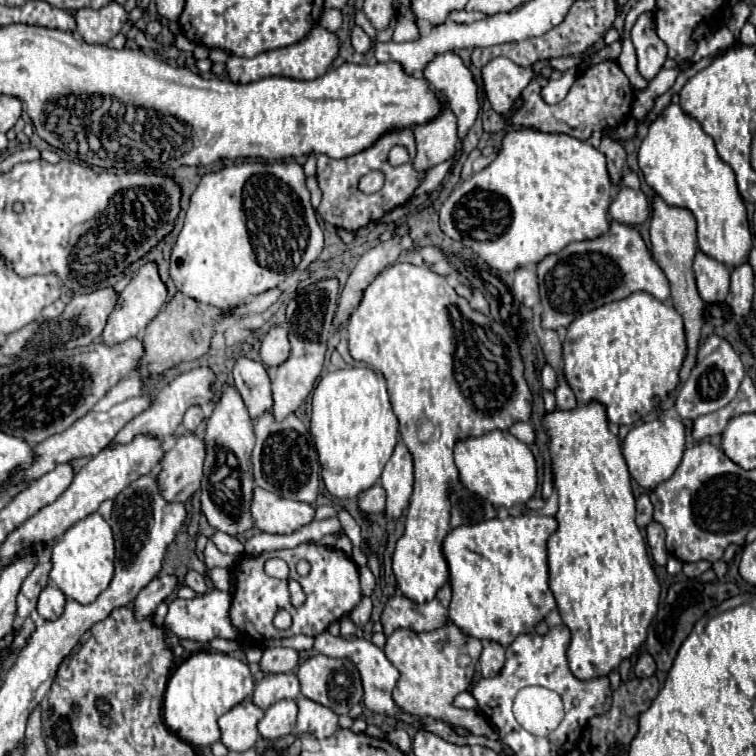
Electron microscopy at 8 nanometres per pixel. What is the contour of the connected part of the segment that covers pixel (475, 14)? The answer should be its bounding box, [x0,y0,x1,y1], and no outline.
[449,11,486,25]

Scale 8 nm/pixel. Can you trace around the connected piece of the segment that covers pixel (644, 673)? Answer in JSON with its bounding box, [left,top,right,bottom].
[633,653,655,677]

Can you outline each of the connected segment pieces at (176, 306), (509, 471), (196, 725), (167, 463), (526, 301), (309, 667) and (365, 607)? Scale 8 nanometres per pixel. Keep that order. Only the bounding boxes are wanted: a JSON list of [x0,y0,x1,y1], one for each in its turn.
[[141,293,223,377],[453,431,537,507],[163,651,253,747],[155,435,205,503],[513,267,539,307],[297,655,363,715],[349,597,371,627]]

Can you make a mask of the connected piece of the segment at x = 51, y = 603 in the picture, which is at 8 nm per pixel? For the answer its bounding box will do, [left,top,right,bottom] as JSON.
[37,585,65,621]

